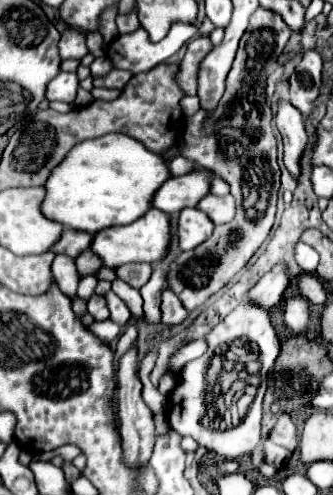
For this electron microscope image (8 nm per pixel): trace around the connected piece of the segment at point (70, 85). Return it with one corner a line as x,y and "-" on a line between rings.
59,72
59,76
47,84
47,100
73,102
77,94
77,86
79,80
75,72

